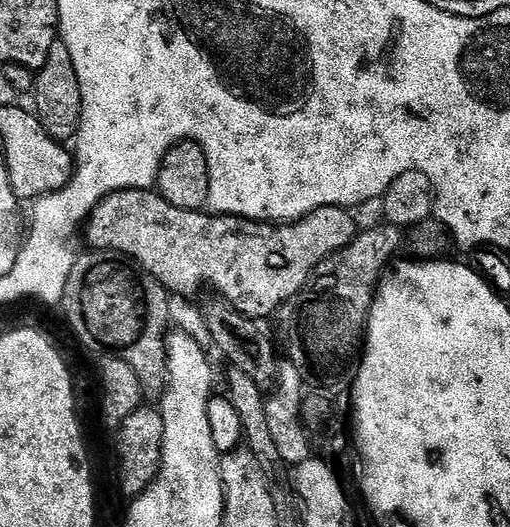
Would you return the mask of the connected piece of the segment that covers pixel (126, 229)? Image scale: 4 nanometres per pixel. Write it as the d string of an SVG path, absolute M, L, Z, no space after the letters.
M150 189L148 191L116 191L111 193L107 198L101 201L97 207L90 213L87 222L83 227L83 235L89 238L90 248L96 249L101 253L120 253L122 256L128 257L130 260L138 259L141 262L140 270L146 276L153 276L158 279L166 287L166 289L174 296L193 297L200 287L214 287L218 291L220 298L224 302L231 304L234 309L241 311L248 319L256 319L264 321L268 315L276 316L280 307L289 298L298 298L310 286L313 279L313 270L320 265L327 257L331 257L335 253L339 253L339 249L343 249L354 239L359 233L359 226L353 220L354 212L344 207L324 207L323 209L315 209L309 215L304 215L292 223L283 223L274 225L264 221L254 221L252 219L238 219L235 215L219 215L216 213L208 213L205 215L204 210L200 211L184 211L175 205L171 205L160 193Z

